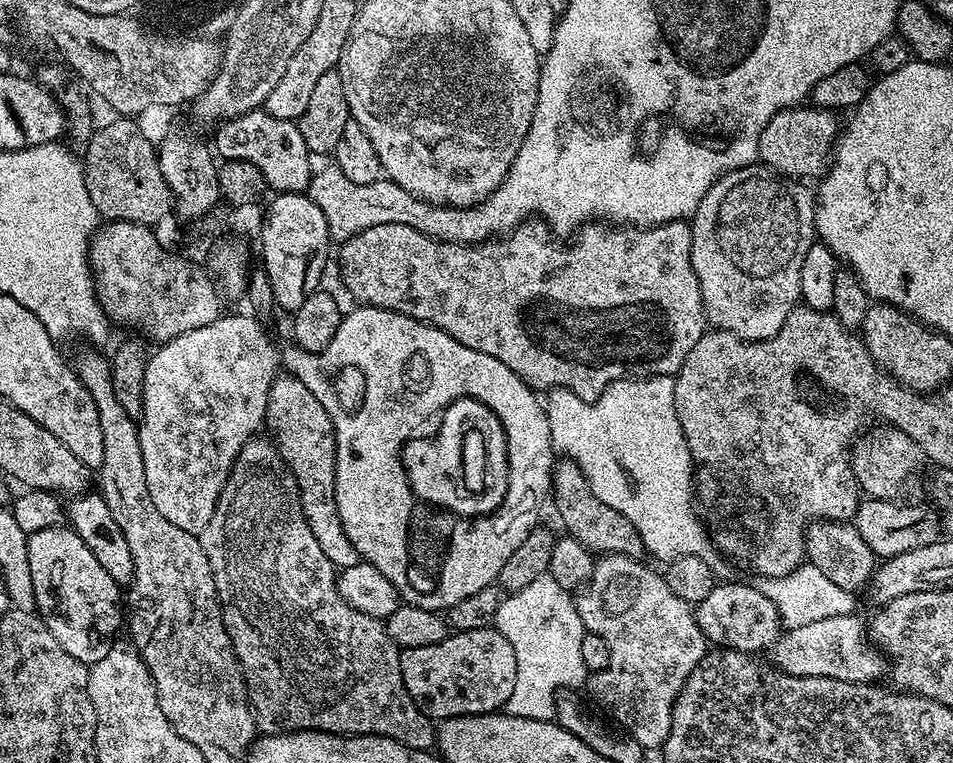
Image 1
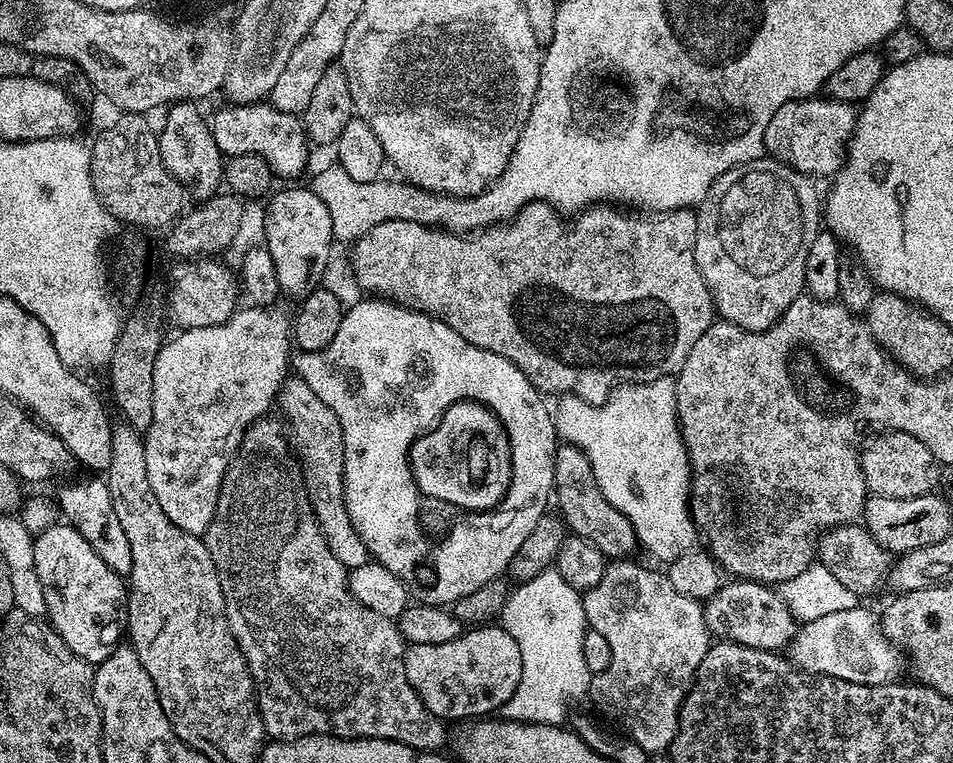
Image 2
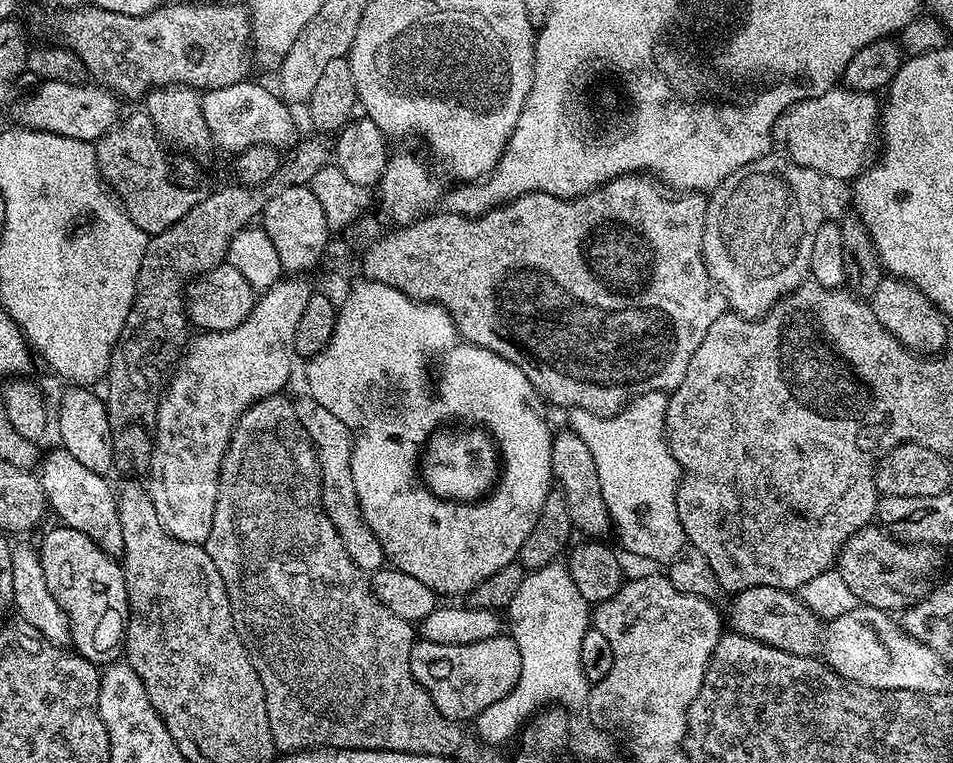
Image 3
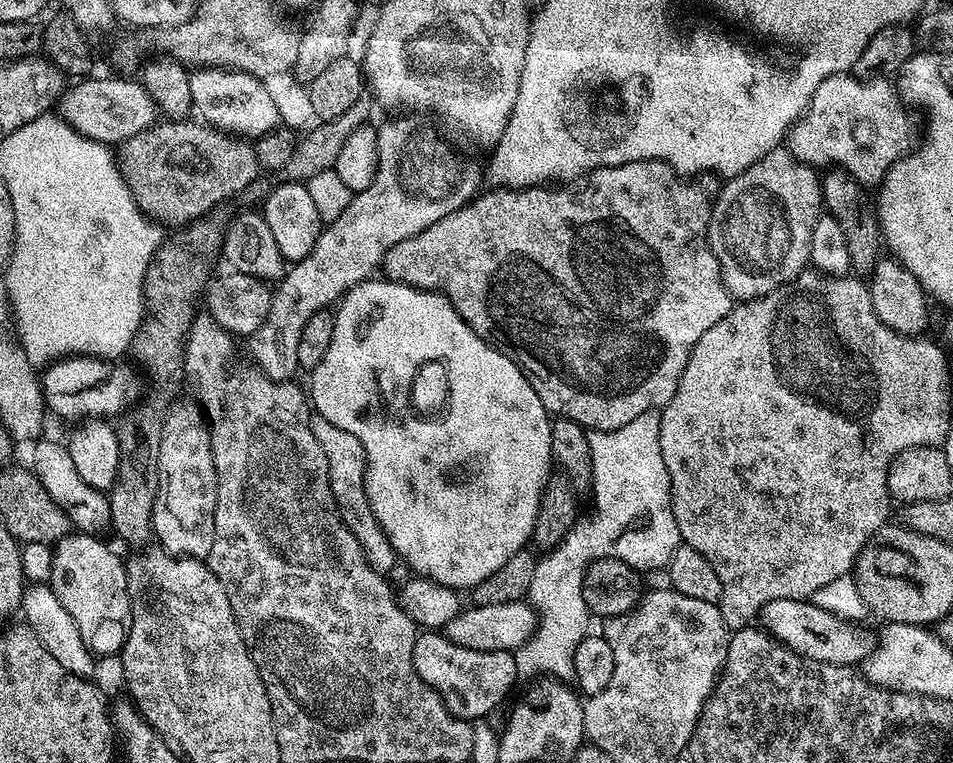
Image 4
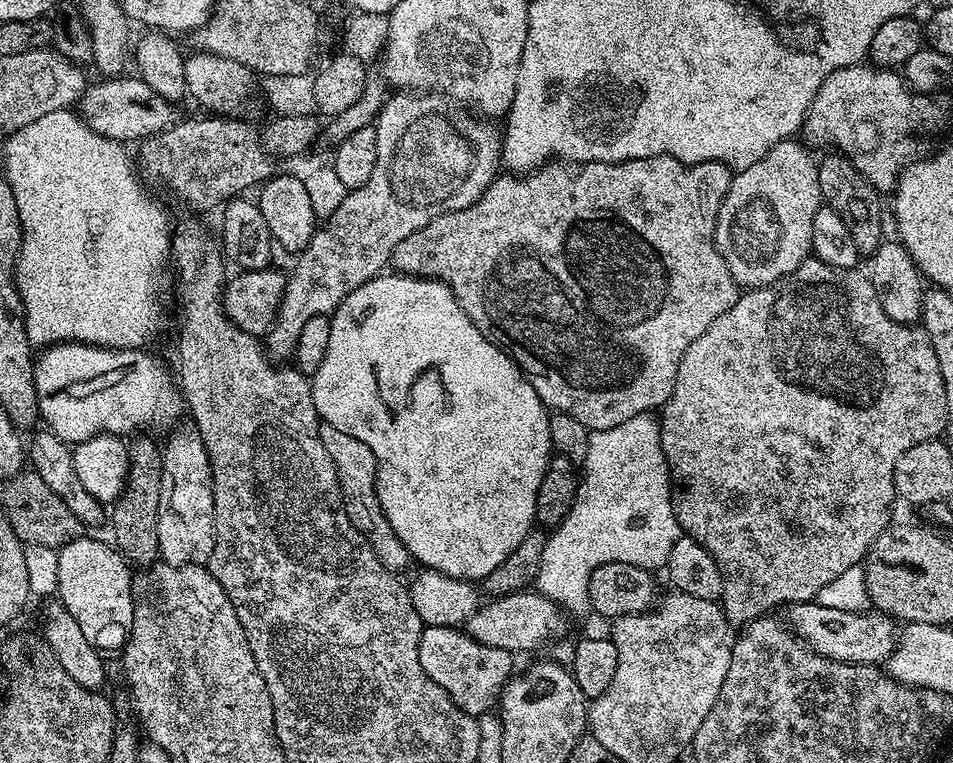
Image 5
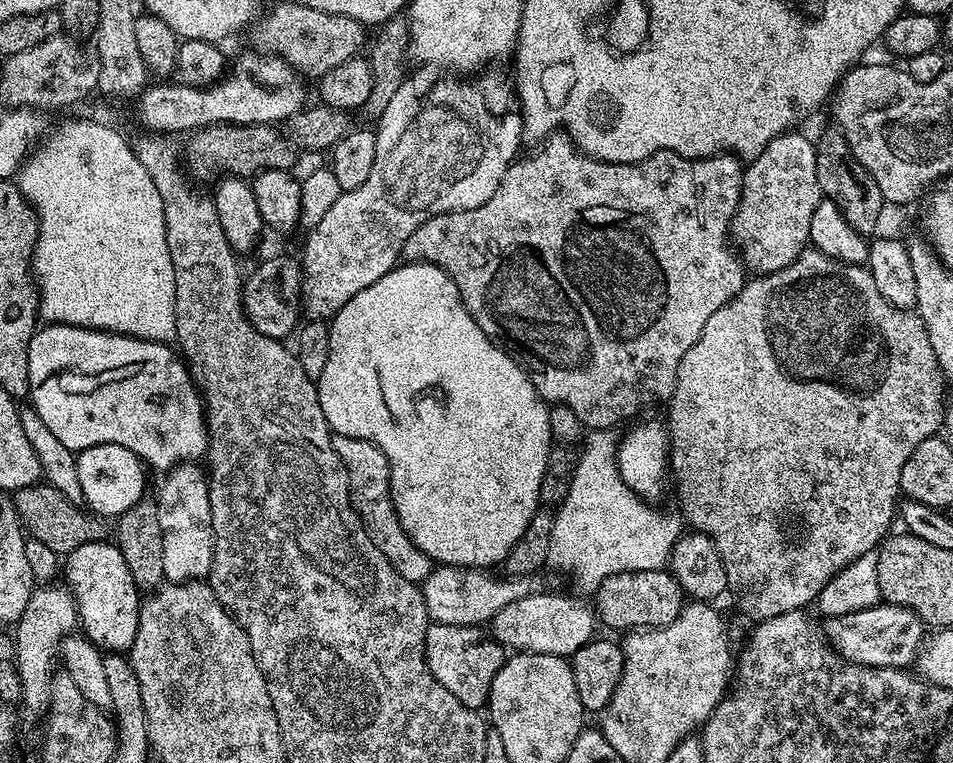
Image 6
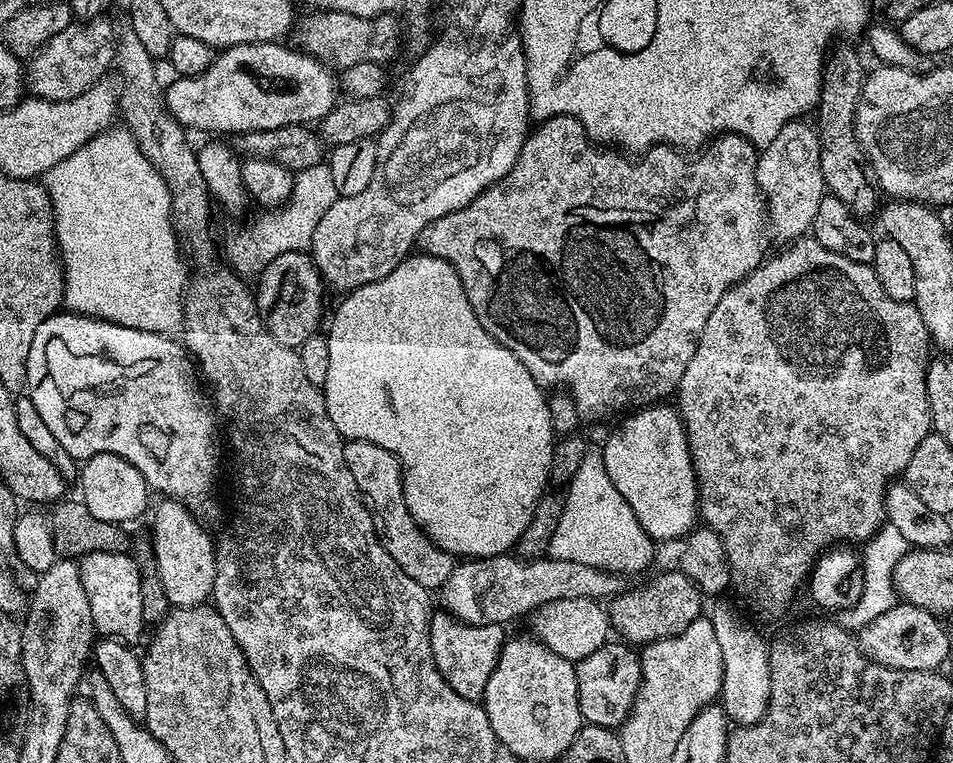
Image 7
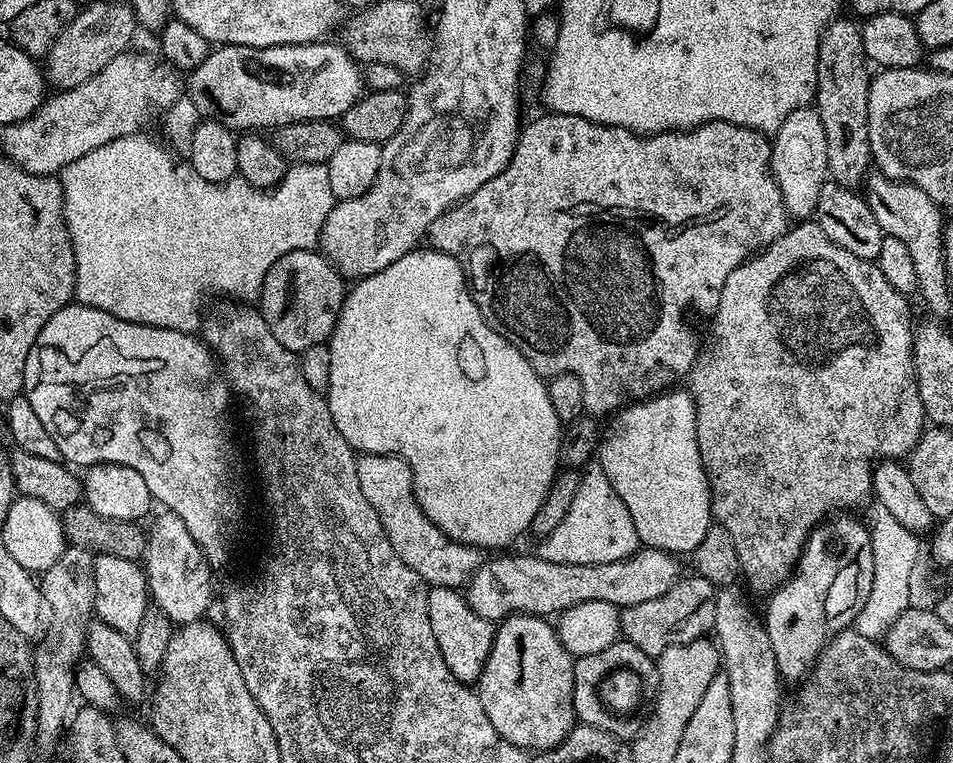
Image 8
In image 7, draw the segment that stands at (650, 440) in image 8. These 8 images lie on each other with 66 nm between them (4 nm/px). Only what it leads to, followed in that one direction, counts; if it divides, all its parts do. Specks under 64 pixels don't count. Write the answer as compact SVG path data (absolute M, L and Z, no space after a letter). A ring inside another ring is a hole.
M649 406L633 411L628 421L621 426L602 447L604 465L622 498L634 510L638 522L651 536L653 541L676 540L688 535L698 524L698 497L696 494L696 475L692 472L692 459L688 453L688 439L684 433L684 424L680 421L679 411L675 407Z

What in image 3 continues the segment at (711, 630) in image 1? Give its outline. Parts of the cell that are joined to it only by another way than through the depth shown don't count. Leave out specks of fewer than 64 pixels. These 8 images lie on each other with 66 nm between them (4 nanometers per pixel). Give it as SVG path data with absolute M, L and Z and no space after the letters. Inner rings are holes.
M754 586L735 593L731 600L728 616L726 612L726 624L731 631L790 654L815 657L821 651L822 621L800 601L799 595L782 588Z

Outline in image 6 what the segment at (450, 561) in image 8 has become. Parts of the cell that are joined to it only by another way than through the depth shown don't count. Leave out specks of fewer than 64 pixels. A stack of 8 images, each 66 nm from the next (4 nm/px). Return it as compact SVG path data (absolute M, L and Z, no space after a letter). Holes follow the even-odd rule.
M333 435L332 445L348 475L348 490L352 498L352 506L359 514L364 528L370 534L374 546L386 554L386 562L402 574L411 584L423 585L424 579L432 573L434 562L402 530L398 514L392 505L392 487L388 477L388 459L378 446L366 442L362 438Z

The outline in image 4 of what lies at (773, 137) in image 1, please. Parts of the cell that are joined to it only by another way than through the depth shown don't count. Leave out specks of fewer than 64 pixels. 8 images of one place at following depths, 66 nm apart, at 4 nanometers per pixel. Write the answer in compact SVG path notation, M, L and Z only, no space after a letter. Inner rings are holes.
M839 72L822 82L814 90L814 98L808 108L796 119L787 137L786 147L801 162L810 164L817 170L843 170L853 176L858 183L865 186L879 185L885 174L893 168L897 160L909 151L908 145L908 112L900 93L892 88L887 79L860 80L847 72Z

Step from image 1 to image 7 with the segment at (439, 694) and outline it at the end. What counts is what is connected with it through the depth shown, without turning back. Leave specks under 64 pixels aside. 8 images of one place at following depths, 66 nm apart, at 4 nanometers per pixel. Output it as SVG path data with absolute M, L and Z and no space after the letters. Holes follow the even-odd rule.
M437 611L430 619L430 650L442 678L462 698L467 700L479 701L486 690L486 682L490 682L490 674L494 674L494 666L500 657L502 641L505 639L505 629L498 624L466 624L462 620L456 619L455 616L448 615L447 612Z

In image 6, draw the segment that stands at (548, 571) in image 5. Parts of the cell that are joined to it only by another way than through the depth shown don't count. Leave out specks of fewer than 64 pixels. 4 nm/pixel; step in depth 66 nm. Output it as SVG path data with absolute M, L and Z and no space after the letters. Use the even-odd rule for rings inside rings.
M596 440L578 456L568 496L554 512L554 534L550 534L547 567L557 568L558 571L573 576L577 586L585 588L588 594L595 593L599 584L610 574L661 571L671 561L672 548L682 534L679 519L667 520L662 513L655 512L648 504L643 504L636 497L639 495L624 483L616 462L617 451L617 441Z

